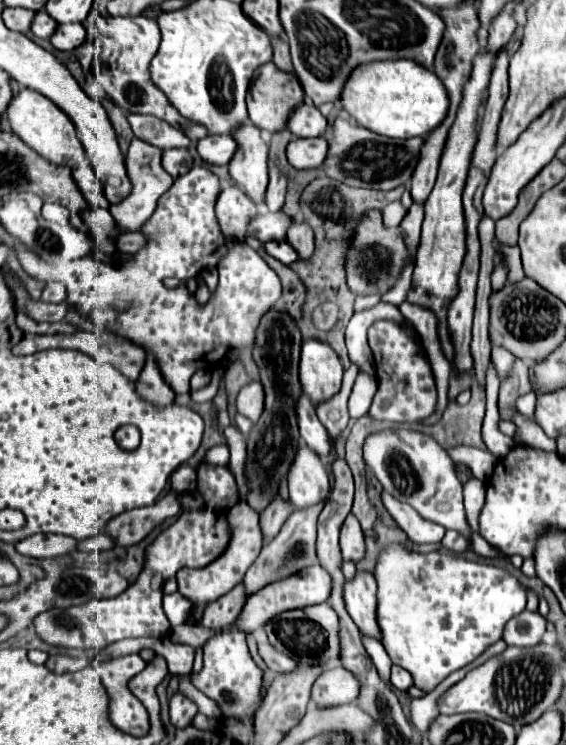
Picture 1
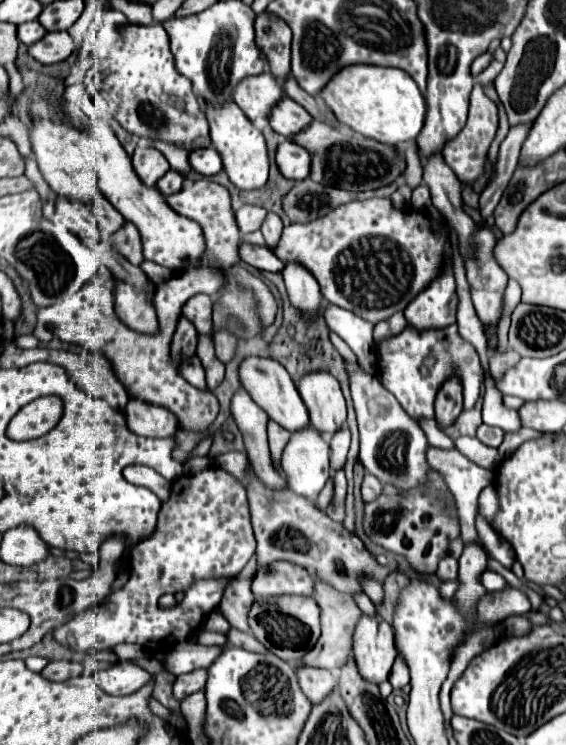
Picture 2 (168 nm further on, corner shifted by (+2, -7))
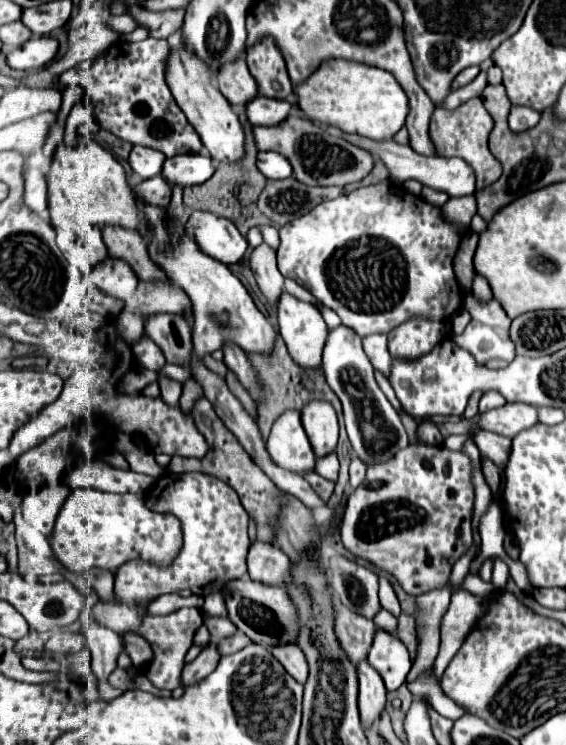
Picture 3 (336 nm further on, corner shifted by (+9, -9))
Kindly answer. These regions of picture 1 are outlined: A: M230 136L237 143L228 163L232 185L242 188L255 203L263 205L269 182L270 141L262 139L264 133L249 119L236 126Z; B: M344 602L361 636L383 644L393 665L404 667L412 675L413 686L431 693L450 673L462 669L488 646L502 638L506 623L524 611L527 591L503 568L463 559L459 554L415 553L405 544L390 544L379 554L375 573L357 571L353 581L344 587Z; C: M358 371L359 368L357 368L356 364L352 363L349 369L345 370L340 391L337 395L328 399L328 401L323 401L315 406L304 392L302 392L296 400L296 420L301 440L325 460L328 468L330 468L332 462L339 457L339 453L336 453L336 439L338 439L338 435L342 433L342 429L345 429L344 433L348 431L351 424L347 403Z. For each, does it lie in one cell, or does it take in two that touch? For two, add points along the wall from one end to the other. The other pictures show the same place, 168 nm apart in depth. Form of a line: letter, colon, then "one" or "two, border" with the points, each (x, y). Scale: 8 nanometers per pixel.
A: one
B: two, border (373, 574), (376, 583), (376, 616), (381, 630), (381, 642)
C: two, border (316, 406), (316, 416), (329, 437), (329, 453), (325, 460)

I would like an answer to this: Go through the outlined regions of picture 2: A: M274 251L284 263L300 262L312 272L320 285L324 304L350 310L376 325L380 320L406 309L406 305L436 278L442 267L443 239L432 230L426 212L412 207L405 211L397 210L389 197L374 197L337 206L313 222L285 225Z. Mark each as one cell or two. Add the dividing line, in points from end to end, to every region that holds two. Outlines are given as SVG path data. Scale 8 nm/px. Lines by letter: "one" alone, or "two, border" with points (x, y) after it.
A: one

